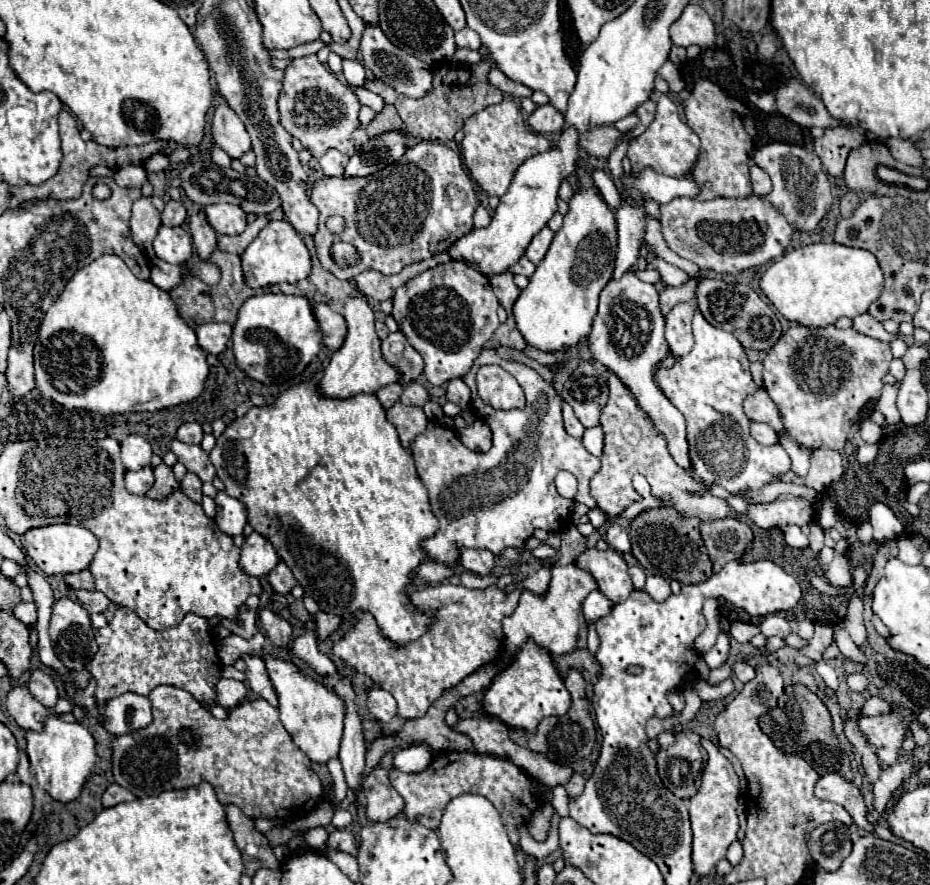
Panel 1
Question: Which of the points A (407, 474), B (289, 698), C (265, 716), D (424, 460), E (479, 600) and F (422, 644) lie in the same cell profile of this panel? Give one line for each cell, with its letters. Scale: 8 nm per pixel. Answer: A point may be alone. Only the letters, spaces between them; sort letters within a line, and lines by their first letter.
A
B
C
D
E F

